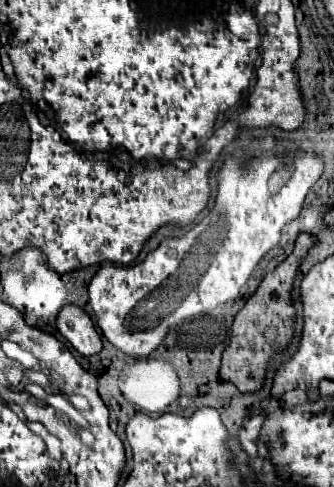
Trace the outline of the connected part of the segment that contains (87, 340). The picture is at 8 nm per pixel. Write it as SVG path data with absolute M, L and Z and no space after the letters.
M75 304L63 306L61 314L57 314L57 330L69 340L69 344L83 356L99 354L103 348L101 336L97 334L93 320L89 314Z

